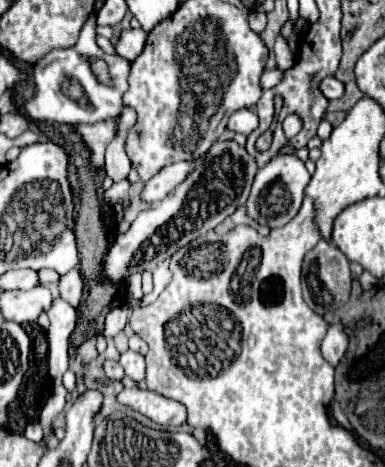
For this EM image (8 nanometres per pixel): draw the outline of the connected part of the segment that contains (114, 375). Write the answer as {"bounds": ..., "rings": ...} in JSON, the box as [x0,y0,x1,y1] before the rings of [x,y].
{"bounds":[105,362,125,382],"rings":[[[105,362],[105,374],[111,380],[117,380],[117,382],[121,382],[123,376],[125,376],[125,372],[123,372],[123,368],[121,368],[119,362]]]}

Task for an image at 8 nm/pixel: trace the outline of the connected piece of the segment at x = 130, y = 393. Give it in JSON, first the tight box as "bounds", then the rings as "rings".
{"bounds":[119,388,187,426],"rings":[[[125,388],[119,396],[119,402],[141,412],[149,420],[167,426],[181,426],[187,422],[187,410],[181,402],[169,400],[161,394],[141,390],[141,388]]]}

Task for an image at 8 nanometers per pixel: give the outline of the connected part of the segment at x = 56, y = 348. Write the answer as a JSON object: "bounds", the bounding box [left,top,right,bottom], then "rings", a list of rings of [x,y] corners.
{"bounds":[47,298,77,383],"rings":[[[55,298],[53,308],[49,310],[50,325],[47,331],[48,342],[48,372],[53,383],[62,383],[63,372],[67,366],[67,348],[71,332],[77,324],[77,310],[69,308],[65,300]]]}

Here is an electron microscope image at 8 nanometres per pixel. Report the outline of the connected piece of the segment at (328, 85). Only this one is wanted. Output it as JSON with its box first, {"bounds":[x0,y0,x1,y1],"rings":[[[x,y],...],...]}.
{"bounds":[319,76,345,100],"rings":[[[327,76],[327,78],[323,78],[323,80],[319,82],[319,90],[321,90],[321,94],[323,94],[327,100],[335,100],[335,98],[341,98],[341,96],[343,96],[345,86],[343,86],[339,80],[335,80],[333,76]]]}

